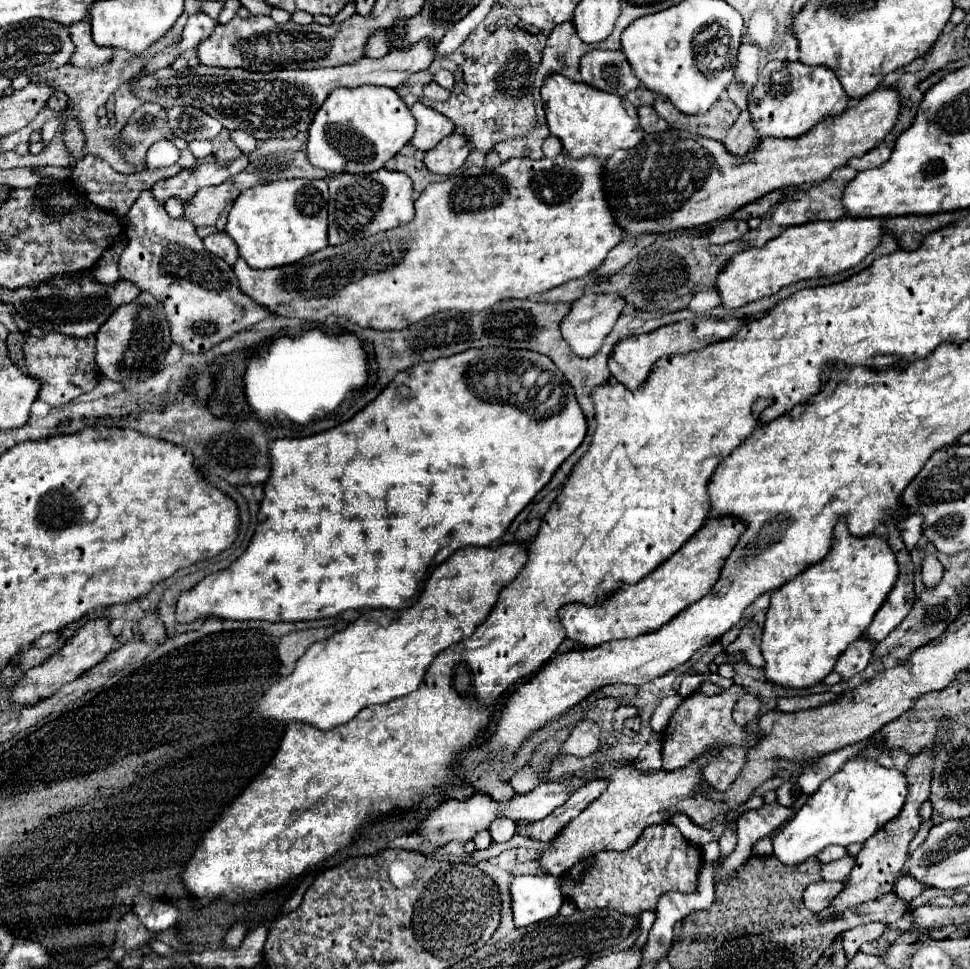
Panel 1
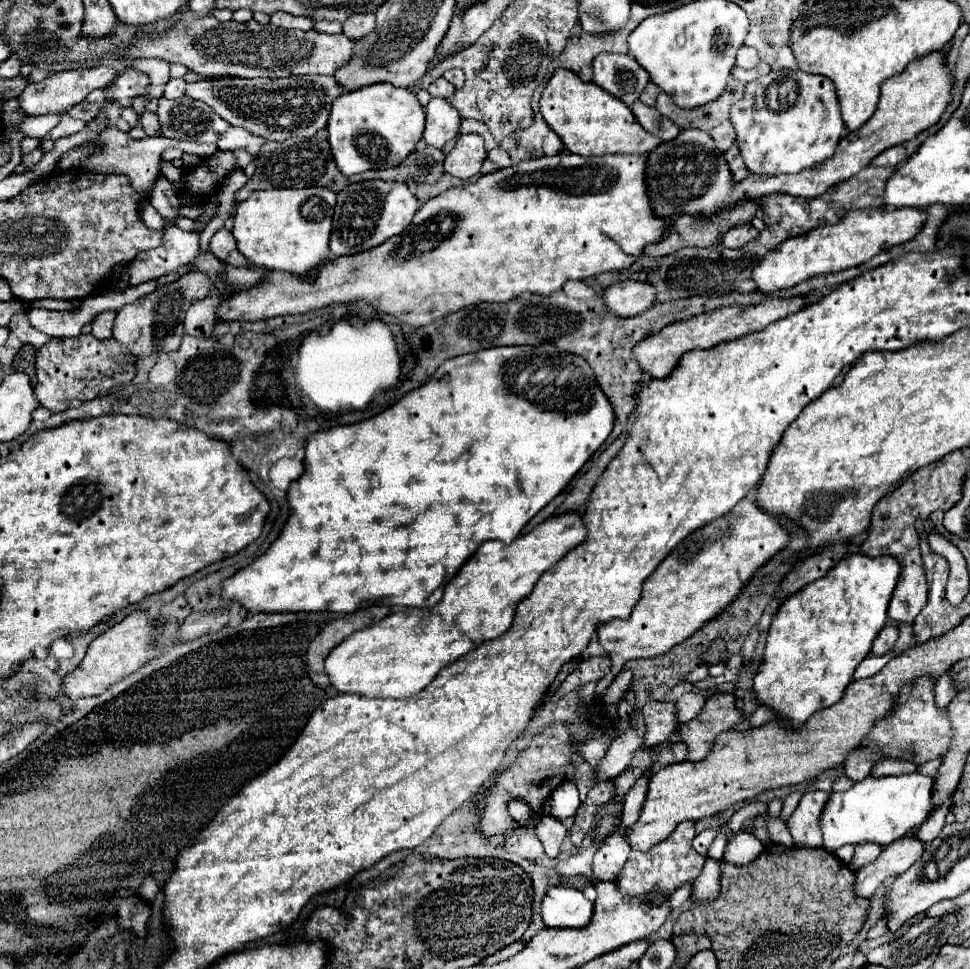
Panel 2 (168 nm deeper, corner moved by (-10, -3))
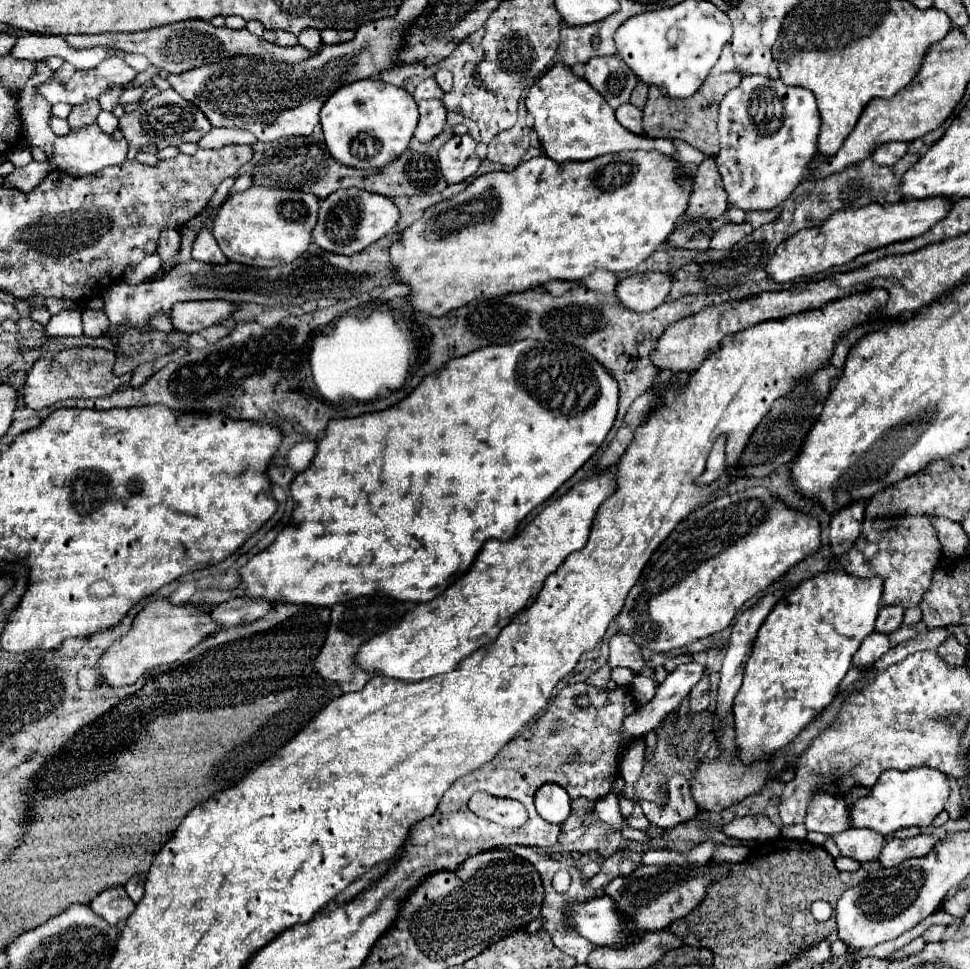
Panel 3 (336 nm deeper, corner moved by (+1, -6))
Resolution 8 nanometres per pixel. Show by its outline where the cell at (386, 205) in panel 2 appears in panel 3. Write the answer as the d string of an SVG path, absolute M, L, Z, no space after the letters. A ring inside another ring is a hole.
M347 188L329 194L321 200L319 208L319 222L313 230L313 240L317 246L331 254L359 254L367 246L379 242L383 236L395 232L397 222L401 218L399 208L393 204L391 198L383 194L373 194L361 188Z

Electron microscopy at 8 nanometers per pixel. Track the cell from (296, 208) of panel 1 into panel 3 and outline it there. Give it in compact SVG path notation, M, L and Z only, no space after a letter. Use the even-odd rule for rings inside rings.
M251 186L245 192L229 196L213 220L213 236L231 262L257 268L275 268L297 260L311 244L311 232L317 224L319 198L305 192L271 190Z

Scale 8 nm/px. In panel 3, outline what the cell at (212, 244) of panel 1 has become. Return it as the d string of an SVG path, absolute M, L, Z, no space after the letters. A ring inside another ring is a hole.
M203 228L195 242L193 242L193 252L191 252L193 260L199 262L209 262L209 264L217 264L217 262L229 262L225 258L225 254L221 254L221 248L217 246L217 240L213 236L213 232L209 228Z

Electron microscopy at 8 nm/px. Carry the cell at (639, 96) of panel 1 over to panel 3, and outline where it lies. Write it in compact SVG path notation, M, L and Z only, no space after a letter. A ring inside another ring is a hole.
M637 82L633 94L631 94L631 104L635 104L637 108L643 108L647 100L647 84L645 82Z

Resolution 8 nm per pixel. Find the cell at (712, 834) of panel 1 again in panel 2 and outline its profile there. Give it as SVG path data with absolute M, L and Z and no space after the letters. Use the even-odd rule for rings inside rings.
M738 833L726 847L724 859L732 865L748 865L752 863L760 851L764 851L764 845L750 833Z

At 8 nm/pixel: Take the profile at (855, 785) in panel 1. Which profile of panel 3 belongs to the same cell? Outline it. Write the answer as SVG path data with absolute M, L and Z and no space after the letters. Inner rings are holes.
M917 768L917 770L885 770L875 786L869 788L869 794L863 798L857 798L849 806L851 826L853 828L869 828L875 830L881 836L891 836L895 830L909 828L909 826L931 826L933 818L943 810L943 804L949 796L949 782L947 778L929 768Z

